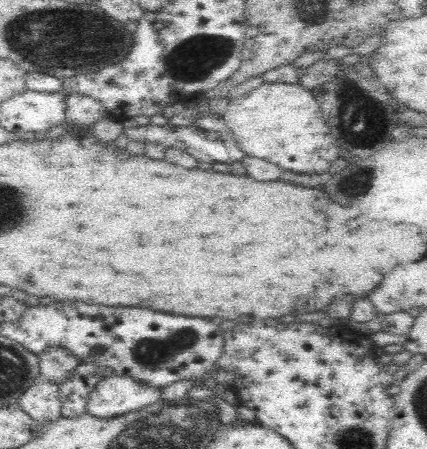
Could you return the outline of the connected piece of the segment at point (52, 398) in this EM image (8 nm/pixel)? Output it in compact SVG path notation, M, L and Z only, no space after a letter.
M35 383L17 399L20 409L35 422L46 425L62 418L62 403L58 385Z

